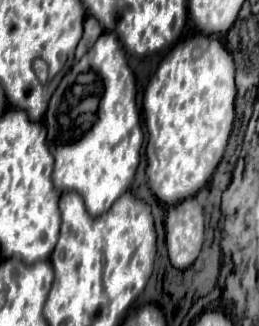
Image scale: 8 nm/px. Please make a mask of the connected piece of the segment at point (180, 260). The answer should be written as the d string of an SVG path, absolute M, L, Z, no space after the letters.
M192 196L166 214L166 248L172 266L184 270L200 254L204 240L204 206Z

